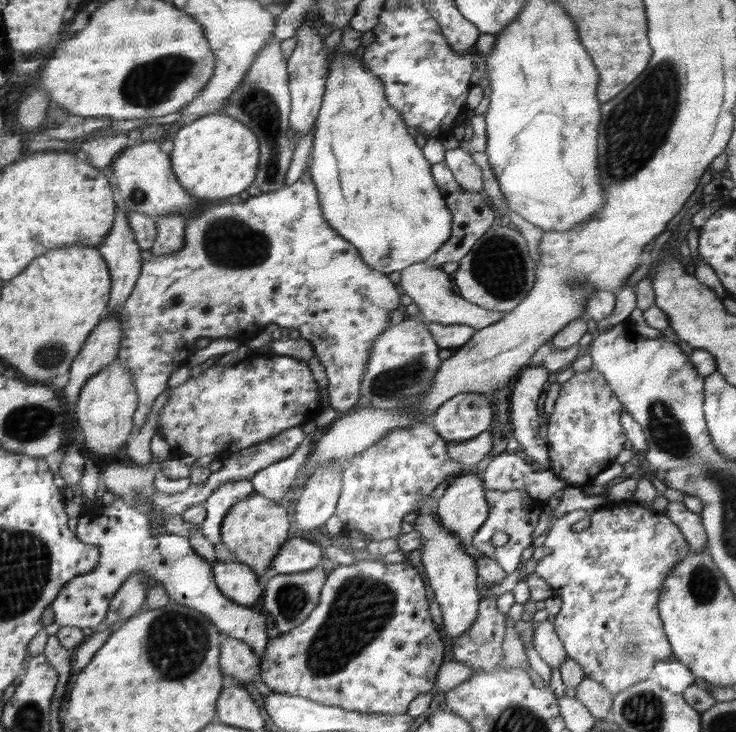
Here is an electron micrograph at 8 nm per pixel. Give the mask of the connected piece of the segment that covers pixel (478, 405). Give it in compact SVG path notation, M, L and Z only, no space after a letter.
M468 392L448 400L430 418L435 432L446 442L465 442L490 430L492 403L488 394Z

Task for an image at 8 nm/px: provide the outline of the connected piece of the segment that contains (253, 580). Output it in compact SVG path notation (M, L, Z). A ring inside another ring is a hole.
M216 561L213 567L215 583L224 595L239 605L251 607L262 596L262 586L250 565L238 561L228 564Z

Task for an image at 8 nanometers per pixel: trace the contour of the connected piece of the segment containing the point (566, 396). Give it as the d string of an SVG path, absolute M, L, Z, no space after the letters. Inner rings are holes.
M593 369L576 373L561 385L552 414L546 416L546 442L550 453L550 470L572 486L594 480L620 454L627 436L624 436L623 402L615 396L603 374Z

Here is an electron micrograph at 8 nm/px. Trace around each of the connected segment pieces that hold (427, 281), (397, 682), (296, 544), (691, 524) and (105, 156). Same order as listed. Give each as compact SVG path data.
M419 262L398 273L398 282L404 288L405 293L413 298L414 304L419 308L418 318L422 321L432 321L445 325L465 324L476 330L491 326L499 322L507 312L496 312L472 304L471 301L456 300L456 294L452 290L452 282L446 272L440 267Z
M363 559L330 571L319 604L306 620L268 642L265 657L261 658L261 681L276 693L288 693L344 710L390 716L406 713L416 696L430 692L436 672L446 658L442 638L428 614L430 602L426 600L422 576L407 561L386 564Z
M292 537L292 540L280 547L279 554L274 558L270 570L260 575L264 584L277 574L295 574L310 571L318 566L322 558L322 547L317 543L308 542L302 537Z
M669 502L664 514L671 517L682 531L690 552L699 553L706 550L707 533L700 513L689 512L683 502Z
M114 135L93 138L91 141L84 142L80 149L88 154L88 161L96 167L103 169L108 166L118 154L126 148L128 138L126 135Z

